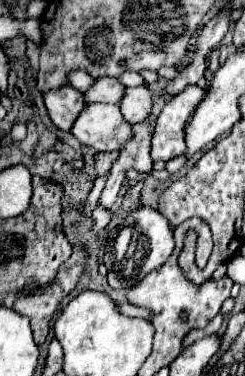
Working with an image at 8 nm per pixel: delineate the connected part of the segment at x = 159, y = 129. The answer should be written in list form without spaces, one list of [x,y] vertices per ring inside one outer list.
[[[189,85],[179,95],[171,97],[171,101],[167,101],[155,123],[155,133],[151,141],[153,161],[169,161],[185,153],[183,127],[203,97],[203,89],[199,89],[197,85]]]

